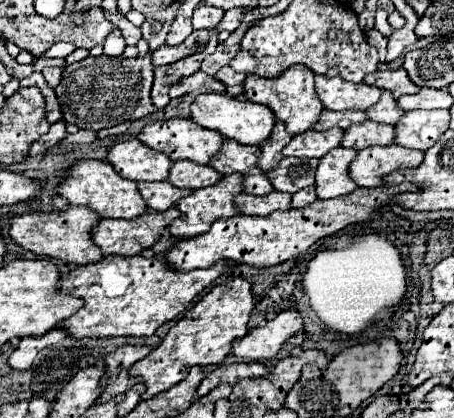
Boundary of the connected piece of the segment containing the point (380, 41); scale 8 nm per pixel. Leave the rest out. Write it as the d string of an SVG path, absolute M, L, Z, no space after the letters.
M377 29L367 31L367 41L379 51L379 61L385 63L385 53L387 53L387 37L381 35Z

